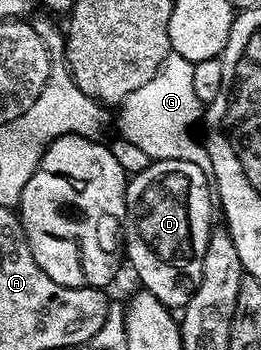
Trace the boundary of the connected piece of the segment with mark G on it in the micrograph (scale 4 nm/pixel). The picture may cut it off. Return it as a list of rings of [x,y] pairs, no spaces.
[[[170,54],[157,69],[153,81],[141,85],[141,89],[133,89],[129,97],[118,104],[119,131],[122,138],[133,141],[152,161],[156,159],[176,159],[177,161],[193,161],[197,169],[201,169],[209,177],[213,176],[213,161],[209,161],[209,153],[202,142],[195,140],[191,130],[195,122],[201,119],[201,104],[197,93],[193,90],[193,69],[195,64],[185,61],[185,57]]]

